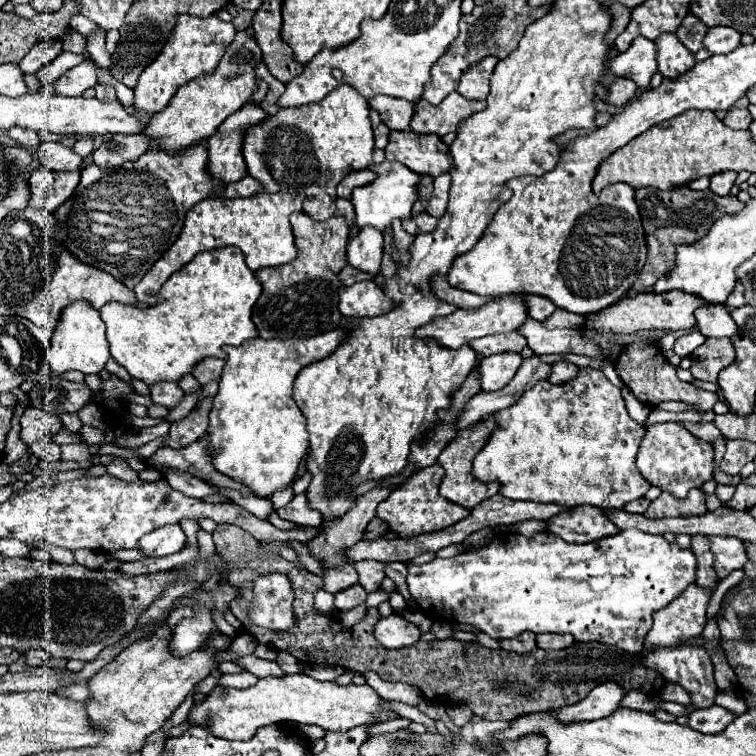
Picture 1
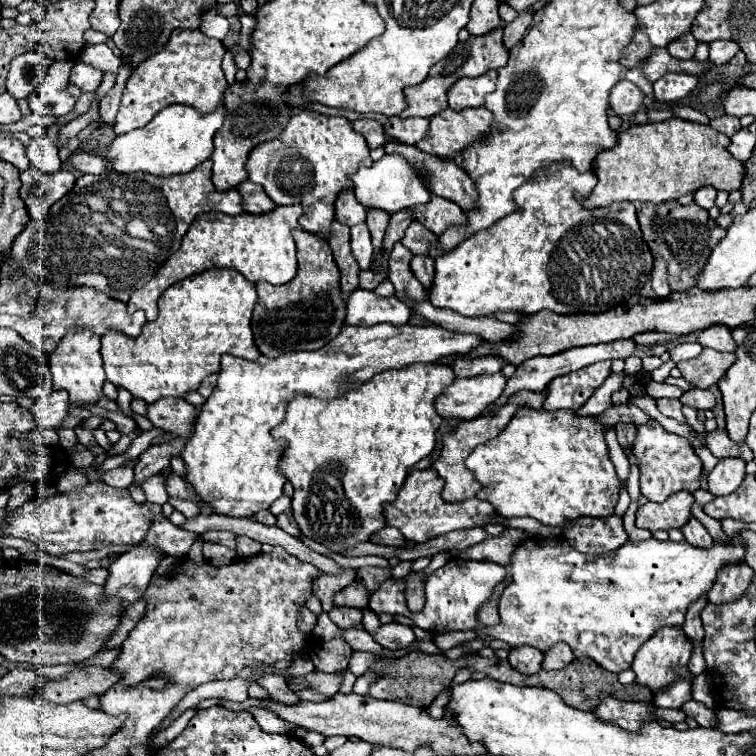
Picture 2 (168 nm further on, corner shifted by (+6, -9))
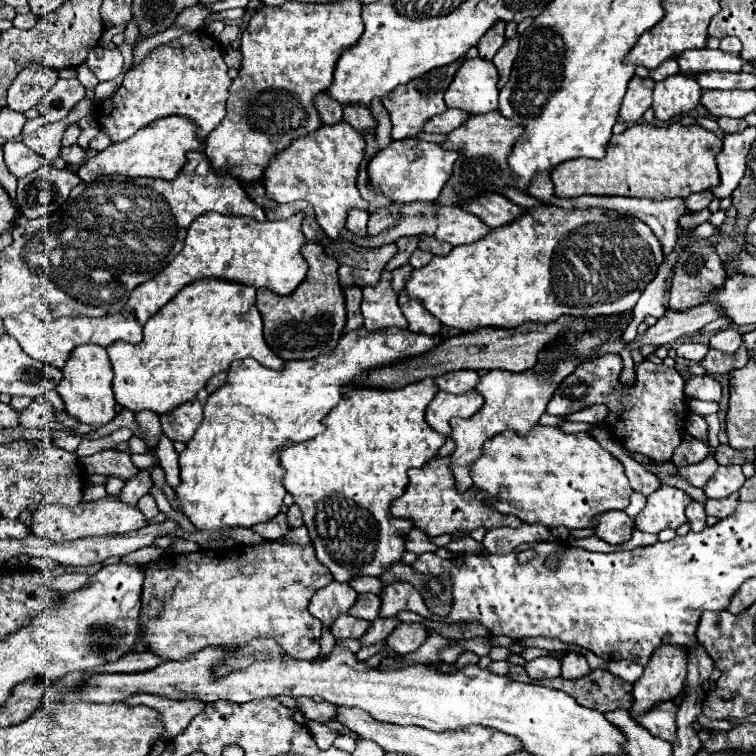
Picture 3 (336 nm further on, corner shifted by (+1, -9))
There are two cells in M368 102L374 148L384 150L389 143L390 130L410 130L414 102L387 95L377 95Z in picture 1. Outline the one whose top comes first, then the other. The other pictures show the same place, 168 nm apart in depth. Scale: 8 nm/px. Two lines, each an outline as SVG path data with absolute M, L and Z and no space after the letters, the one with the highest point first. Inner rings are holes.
M377 95L368 102L369 108L379 113L381 120L390 130L410 130L414 102L387 95Z
M370 109L369 119L374 134L374 148L384 150L389 143L390 129L387 127L387 124L383 123L379 113L373 109Z

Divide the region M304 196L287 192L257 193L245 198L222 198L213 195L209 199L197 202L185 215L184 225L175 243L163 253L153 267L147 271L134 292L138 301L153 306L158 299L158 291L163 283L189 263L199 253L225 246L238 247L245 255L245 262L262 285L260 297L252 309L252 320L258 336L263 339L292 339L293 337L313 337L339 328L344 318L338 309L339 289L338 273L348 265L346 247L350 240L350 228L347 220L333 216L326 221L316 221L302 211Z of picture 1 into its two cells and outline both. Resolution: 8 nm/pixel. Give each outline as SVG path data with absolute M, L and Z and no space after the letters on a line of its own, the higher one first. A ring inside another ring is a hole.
M287 192L257 193L245 198L222 198L213 195L197 202L185 215L184 225L175 243L163 253L153 267L147 271L134 292L138 301L153 306L158 299L158 291L163 283L189 263L199 253L225 246L238 247L245 255L245 262L251 271L265 267L279 267L294 261L298 255L297 246L289 217L293 212L302 210L304 196Z
M301 210L291 213L289 222L298 249L296 259L279 267L254 271L262 285L262 292L253 306L252 320L258 336L263 339L313 337L339 328L344 318L338 309L342 283L337 276L348 265L346 247L350 228L347 220L333 216L326 221L316 221Z

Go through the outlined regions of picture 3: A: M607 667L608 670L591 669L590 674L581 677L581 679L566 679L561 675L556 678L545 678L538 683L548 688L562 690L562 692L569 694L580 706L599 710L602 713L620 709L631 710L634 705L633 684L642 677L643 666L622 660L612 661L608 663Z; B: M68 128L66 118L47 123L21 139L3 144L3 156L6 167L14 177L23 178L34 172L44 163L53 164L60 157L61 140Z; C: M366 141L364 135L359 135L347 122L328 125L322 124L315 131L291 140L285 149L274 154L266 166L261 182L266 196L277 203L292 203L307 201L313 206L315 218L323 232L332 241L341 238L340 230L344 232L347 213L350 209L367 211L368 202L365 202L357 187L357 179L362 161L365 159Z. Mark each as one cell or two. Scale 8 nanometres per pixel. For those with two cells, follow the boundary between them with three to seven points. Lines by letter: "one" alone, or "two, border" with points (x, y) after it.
A: two, border (608, 670), (620, 677), (632, 685)
B: two, border (22, 138), (33, 150), (45, 162)
C: one

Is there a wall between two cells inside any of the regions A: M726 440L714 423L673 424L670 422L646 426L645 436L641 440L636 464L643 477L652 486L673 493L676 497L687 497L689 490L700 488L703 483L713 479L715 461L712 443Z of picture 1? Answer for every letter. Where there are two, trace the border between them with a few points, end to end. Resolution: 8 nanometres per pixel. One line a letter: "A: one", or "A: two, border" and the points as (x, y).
A: two, border (681, 424), (698, 438), (711, 444)

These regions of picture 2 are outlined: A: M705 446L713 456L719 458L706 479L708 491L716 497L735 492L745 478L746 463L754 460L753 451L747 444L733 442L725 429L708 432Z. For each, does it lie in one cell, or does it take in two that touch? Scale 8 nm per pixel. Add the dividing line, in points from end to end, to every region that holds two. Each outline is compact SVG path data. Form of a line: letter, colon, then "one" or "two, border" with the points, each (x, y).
A: two, border (719, 459), (740, 458), (746, 462)

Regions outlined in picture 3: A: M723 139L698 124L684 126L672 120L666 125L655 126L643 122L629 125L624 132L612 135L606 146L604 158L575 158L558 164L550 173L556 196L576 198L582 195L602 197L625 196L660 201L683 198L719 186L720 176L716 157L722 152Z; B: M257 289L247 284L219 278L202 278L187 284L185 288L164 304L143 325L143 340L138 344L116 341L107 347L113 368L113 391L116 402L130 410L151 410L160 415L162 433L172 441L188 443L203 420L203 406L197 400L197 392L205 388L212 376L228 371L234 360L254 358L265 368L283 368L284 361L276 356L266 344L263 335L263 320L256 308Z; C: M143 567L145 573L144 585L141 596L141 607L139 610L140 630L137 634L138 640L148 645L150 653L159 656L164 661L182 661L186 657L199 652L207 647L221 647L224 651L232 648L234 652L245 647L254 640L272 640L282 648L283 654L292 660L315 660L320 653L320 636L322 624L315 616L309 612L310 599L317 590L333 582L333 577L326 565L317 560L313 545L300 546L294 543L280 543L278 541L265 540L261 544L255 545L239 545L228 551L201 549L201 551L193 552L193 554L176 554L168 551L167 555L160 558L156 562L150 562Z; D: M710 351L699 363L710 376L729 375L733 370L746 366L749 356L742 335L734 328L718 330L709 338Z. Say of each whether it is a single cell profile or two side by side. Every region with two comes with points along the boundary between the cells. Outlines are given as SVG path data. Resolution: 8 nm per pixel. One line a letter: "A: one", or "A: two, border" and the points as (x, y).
A: one
B: two, border (196, 399), (179, 403), (160, 415)
C: one
D: two, border (742, 343), (735, 351), (729, 354), (719, 349), (710, 349)

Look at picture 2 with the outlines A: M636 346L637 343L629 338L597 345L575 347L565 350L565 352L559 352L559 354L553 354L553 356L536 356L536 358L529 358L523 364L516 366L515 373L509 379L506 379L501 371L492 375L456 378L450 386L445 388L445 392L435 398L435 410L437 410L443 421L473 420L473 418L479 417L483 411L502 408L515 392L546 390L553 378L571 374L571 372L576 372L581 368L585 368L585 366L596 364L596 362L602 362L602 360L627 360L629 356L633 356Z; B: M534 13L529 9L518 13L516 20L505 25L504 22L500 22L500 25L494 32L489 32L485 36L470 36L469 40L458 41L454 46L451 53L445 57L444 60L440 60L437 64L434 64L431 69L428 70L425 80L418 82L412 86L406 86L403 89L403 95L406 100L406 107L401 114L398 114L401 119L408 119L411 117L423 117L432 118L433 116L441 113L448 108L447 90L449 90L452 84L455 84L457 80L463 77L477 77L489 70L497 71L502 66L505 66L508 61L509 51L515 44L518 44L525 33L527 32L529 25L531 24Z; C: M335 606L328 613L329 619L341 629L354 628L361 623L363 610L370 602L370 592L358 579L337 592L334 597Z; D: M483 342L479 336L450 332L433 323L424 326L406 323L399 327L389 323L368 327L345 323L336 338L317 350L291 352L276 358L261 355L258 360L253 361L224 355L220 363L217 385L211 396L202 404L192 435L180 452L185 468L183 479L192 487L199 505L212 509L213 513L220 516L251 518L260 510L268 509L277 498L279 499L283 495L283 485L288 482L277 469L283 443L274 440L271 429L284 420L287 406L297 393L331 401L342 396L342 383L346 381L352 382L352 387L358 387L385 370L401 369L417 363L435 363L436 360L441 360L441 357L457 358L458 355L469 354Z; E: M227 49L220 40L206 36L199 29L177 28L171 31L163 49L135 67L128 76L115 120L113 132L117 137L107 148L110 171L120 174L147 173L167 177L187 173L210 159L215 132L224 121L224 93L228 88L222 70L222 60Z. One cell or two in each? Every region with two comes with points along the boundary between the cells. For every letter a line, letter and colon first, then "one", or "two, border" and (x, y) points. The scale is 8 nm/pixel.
A: two, border (507, 379), (502, 392), (488, 408)
B: two, border (505, 25), (501, 30), (501, 38), (507, 51)
C: two, border (335, 605), (356, 607), (362, 610)
D: one
E: two, border (222, 103), (213, 111), (203, 114), (183, 103), (167, 105), (144, 126), (117, 136)

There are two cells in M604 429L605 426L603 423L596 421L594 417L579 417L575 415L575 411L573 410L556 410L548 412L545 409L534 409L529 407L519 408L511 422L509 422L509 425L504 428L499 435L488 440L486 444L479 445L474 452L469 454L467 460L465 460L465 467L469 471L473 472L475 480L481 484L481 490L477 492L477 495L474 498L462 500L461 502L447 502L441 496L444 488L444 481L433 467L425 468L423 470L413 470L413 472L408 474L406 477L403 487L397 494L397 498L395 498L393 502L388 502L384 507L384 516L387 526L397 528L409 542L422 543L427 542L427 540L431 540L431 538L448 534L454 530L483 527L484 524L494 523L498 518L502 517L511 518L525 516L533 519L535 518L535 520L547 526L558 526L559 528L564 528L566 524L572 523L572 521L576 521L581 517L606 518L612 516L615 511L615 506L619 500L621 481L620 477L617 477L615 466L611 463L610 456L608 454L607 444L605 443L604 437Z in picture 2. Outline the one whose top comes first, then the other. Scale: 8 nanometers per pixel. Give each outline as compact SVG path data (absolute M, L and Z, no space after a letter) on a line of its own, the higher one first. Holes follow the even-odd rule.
M517 409L509 425L499 435L479 445L465 460L465 467L481 484L481 490L475 497L491 503L499 518L525 516L559 528L581 517L612 516L619 500L621 481L608 454L604 429L603 423L594 417L579 417L573 410Z
M433 467L413 470L406 477L397 498L384 507L387 526L397 528L409 542L422 543L454 530L483 527L499 518L491 503L476 497L461 502L445 501L441 496L443 488L444 481Z

